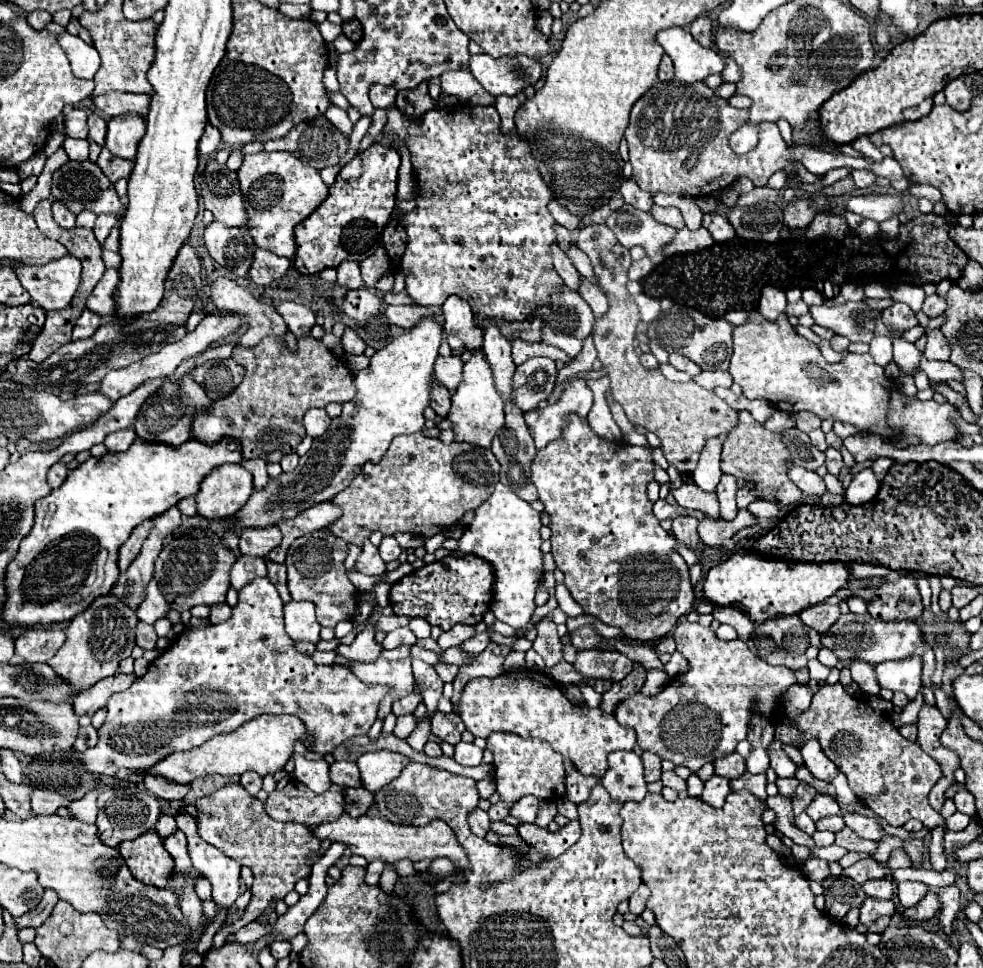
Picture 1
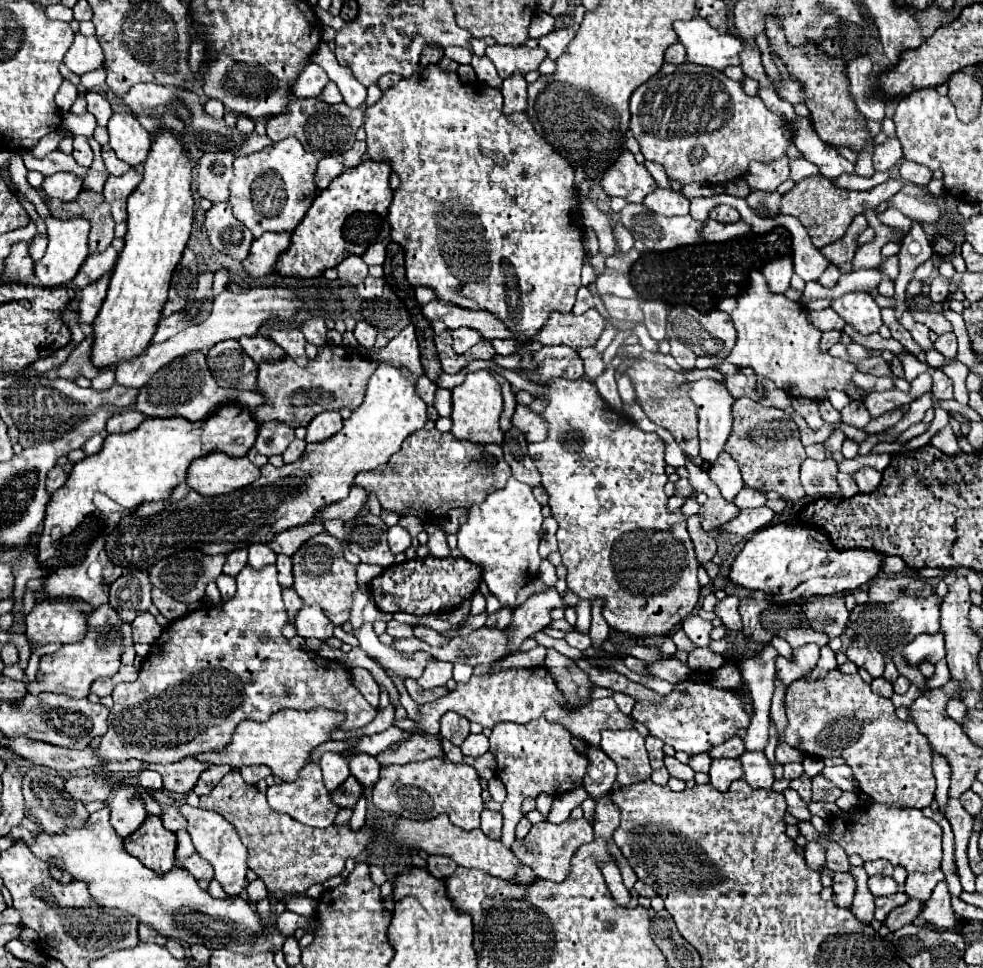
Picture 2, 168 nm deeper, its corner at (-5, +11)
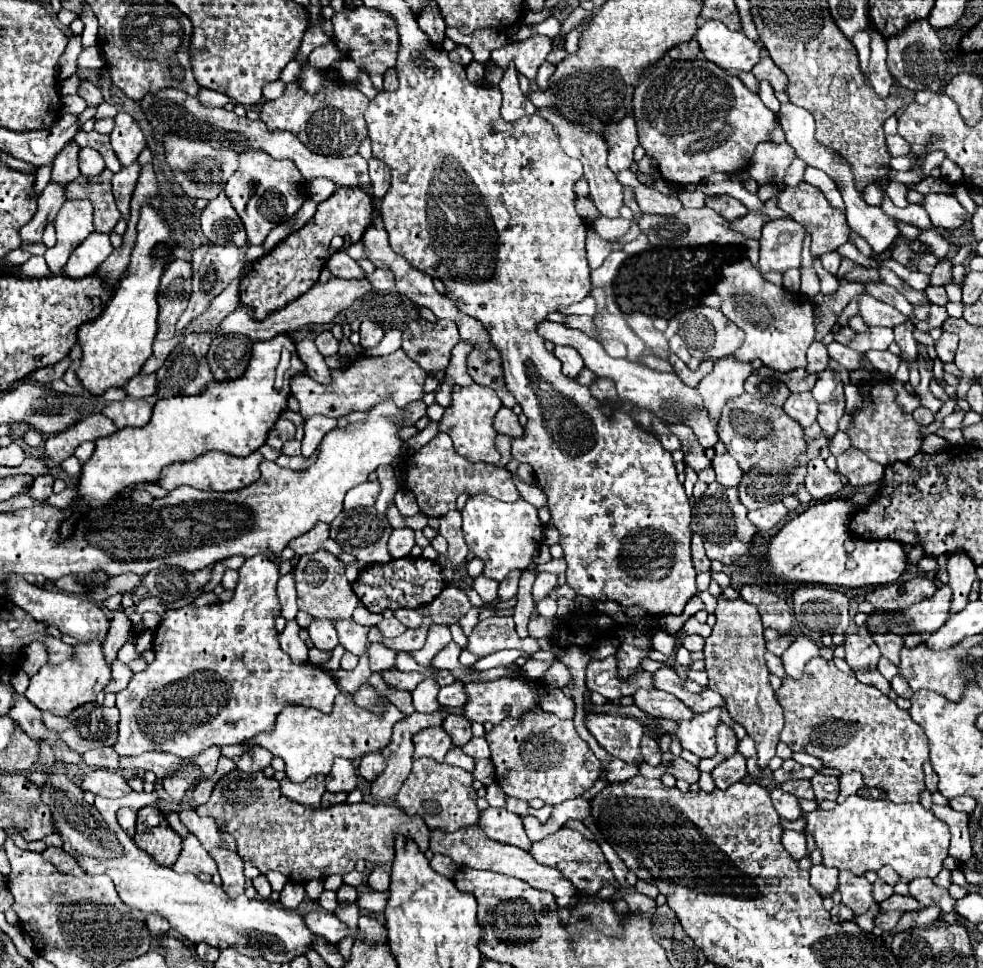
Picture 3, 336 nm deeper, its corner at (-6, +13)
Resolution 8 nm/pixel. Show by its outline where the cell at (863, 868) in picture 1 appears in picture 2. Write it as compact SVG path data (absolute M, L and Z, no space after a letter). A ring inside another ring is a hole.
M872 861L872 863L864 863L866 873L872 875L884 875L884 877L892 877L892 865L888 865L888 861Z

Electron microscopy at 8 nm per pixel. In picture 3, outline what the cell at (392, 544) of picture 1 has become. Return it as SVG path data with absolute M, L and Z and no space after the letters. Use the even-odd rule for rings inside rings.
M409 527L395 529L389 537L389 553L393 559L407 557L413 545L415 545L415 537L413 537L413 529L409 529Z

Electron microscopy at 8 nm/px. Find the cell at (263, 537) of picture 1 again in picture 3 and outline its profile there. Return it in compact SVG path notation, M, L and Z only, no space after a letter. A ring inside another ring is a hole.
M317 523L311 531L307 531L305 535L291 539L289 547L297 553L297 555L309 555L313 551L317 551L323 541L329 537L329 525L327 523Z

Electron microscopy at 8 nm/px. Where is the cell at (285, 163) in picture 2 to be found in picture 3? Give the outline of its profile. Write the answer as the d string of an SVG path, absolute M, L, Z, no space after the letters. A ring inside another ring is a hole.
M245 151L239 155L239 167L225 183L225 193L241 217L251 245L261 245L267 233L283 223L283 213L293 217L307 199L307 181L291 159L273 159L265 151Z

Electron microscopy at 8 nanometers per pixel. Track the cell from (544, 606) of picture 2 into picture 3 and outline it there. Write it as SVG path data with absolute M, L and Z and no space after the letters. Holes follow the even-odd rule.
M537 573L537 579L533 583L533 599L535 599L535 605L549 597L549 593L557 587L557 575L555 573Z

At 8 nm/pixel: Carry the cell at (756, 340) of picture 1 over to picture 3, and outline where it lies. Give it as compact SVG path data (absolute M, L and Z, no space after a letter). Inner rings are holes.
M749 259L723 267L723 277L715 287L721 297L721 311L745 331L743 345L731 355L739 363L759 359L773 371L787 373L799 367L807 367L807 347L815 341L815 319L813 305L801 293L791 293L783 287L767 281Z

